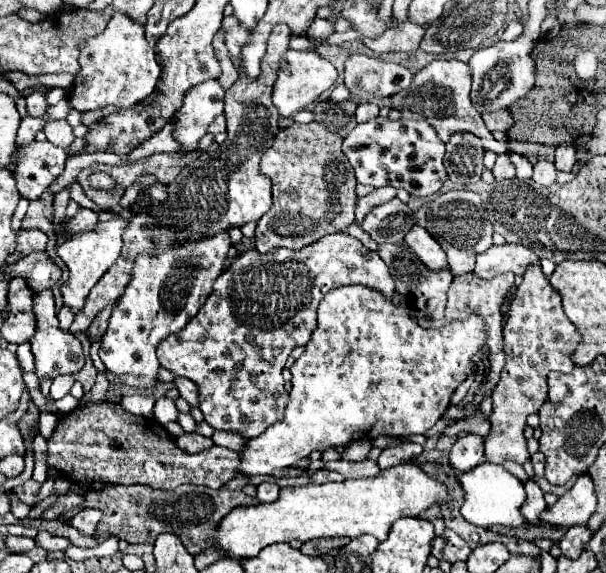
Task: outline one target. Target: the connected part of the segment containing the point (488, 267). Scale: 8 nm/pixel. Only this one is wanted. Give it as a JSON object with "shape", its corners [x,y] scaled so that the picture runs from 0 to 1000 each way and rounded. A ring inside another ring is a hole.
{"shape":[[[860,426],[810,429],[804,440],[787,447],[787,464],[781,475],[794,485],[814,485],[827,475],[847,475],[860,482],[866,468],[886,454],[889,450],[883,447],[883,440]]]}

